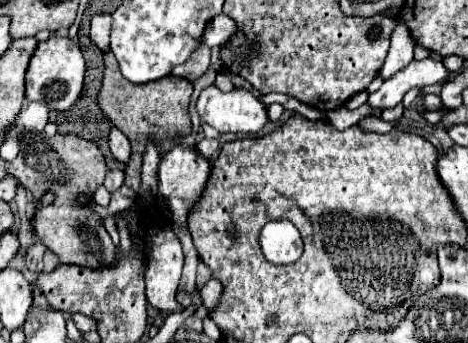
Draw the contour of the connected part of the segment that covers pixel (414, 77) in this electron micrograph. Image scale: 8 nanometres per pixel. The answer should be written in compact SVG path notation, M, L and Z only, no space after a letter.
M431 57L417 61L413 59L405 69L397 71L391 79L385 79L379 91L369 95L369 105L377 109L395 107L403 101L403 95L413 87L425 87L435 83L445 83L449 71L443 67L441 61L433 61Z

